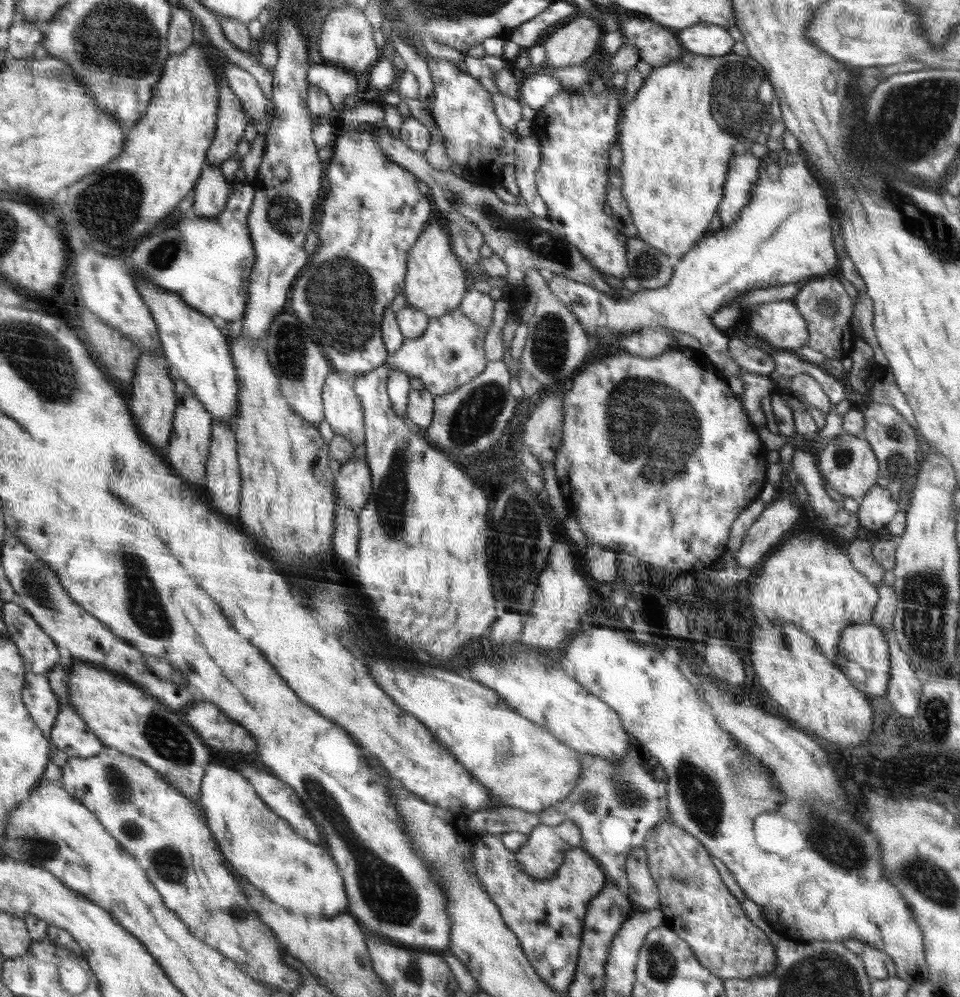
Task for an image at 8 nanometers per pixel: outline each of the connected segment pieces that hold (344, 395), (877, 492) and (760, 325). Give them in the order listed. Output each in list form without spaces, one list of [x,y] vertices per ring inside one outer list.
[[[340,372],[329,374],[325,380],[324,386],[324,407],[325,419],[332,427],[336,436],[344,436],[355,446],[362,445],[365,442],[365,424],[363,417],[363,406],[360,399],[354,392],[352,381]]]
[[[876,484],[860,498],[857,516],[862,527],[881,534],[897,512],[898,505],[890,496],[890,491]]]
[[[776,300],[747,310],[746,319],[757,339],[781,350],[795,350],[807,344],[805,318],[794,303]]]

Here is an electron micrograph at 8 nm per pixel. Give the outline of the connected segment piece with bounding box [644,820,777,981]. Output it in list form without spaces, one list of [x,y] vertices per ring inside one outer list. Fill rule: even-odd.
[[[670,820],[660,821],[645,838],[644,847],[648,855],[648,868],[659,892],[659,909],[664,913],[664,925],[692,947],[702,966],[724,981],[751,979],[773,971],[777,963],[775,948],[769,942],[766,933],[758,929],[746,916],[736,897],[722,882],[711,854],[693,834]]]

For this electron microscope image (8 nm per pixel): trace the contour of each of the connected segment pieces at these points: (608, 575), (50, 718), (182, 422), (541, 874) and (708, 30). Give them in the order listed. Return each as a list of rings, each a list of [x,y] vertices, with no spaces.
[[[589,544],[584,548],[587,566],[598,582],[615,581],[618,576],[617,553],[600,545]]]
[[[51,671],[41,674],[25,673],[22,701],[47,739],[51,738],[51,728],[60,712],[58,697],[52,692],[48,682]]]
[[[174,376],[174,384],[176,384],[177,398],[176,414],[173,418],[172,436],[170,436],[169,445],[166,446],[167,457],[180,478],[186,479],[186,482],[191,484],[202,486],[211,444],[212,416],[186,382]]]
[[[570,820],[558,826],[538,825],[530,838],[515,853],[523,873],[533,879],[551,879],[564,862],[566,853],[578,847],[580,827]]]
[[[712,23],[679,29],[676,35],[685,50],[711,57],[732,53],[735,43],[726,28]]]

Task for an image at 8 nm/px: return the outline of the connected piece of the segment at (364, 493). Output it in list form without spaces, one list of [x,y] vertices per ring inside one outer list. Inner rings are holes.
[[[350,458],[339,467],[337,495],[339,504],[359,512],[368,502],[372,479],[365,458]]]

